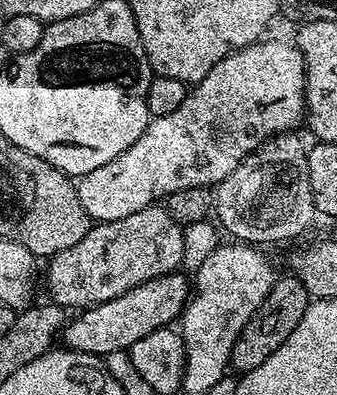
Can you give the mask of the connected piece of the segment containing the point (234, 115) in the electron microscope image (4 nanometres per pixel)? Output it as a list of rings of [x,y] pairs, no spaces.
[[[271,38],[251,43],[217,61],[217,65],[205,73],[200,83],[188,90],[185,101],[181,101],[173,113],[152,118],[145,133],[141,133],[141,137],[137,137],[137,141],[133,141],[125,153],[109,161],[109,165],[101,165],[101,169],[93,169],[93,173],[81,176],[77,186],[87,216],[95,223],[108,223],[129,217],[129,213],[137,213],[156,201],[166,200],[167,196],[181,189],[214,188],[266,139],[294,132],[295,126],[304,122],[307,110],[307,70],[303,64],[303,54],[294,42],[282,43],[279,39]]]

